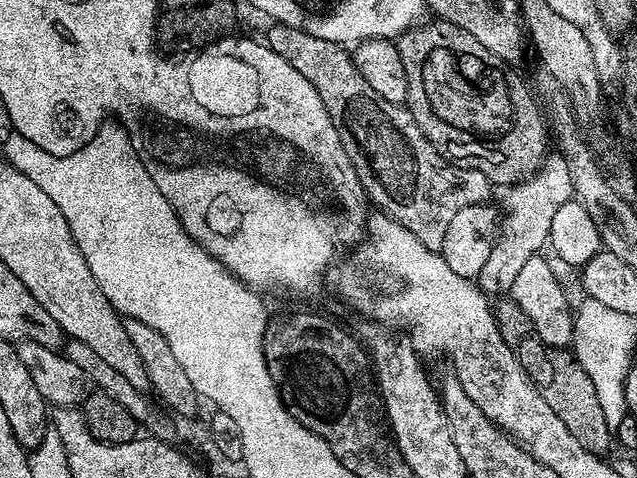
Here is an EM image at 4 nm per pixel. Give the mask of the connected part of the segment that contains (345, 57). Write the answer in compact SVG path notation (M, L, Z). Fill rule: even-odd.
M272 22L270 26L265 36L267 47L273 49L273 53L285 57L285 61L289 61L289 65L293 65L293 69L297 69L297 73L301 73L301 77L305 77L305 81L309 81L313 89L317 89L325 109L329 109L329 117L333 117L337 137L341 137L341 145L351 158L366 198L370 202L372 199L382 214L390 215L405 229L409 229L409 233L413 233L417 241L439 245L443 242L443 231L449 221L453 221L453 217L457 217L461 209L488 202L487 198L493 191L493 185L485 177L485 173L472 167L460 169L456 164L444 159L439 150L427 140L425 133L421 133L417 121L406 106L385 101L385 97L376 93L365 82L365 77L357 73L352 52L346 46L333 41L321 41L321 37L313 37L313 33L293 29L293 25Z

